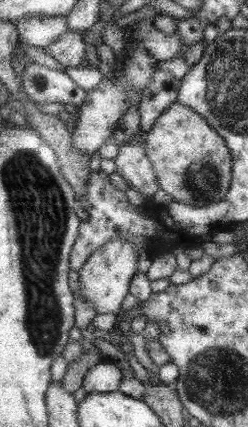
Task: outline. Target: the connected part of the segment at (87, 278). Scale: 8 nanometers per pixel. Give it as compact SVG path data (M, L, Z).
M112 238L105 246L97 249L89 261L79 271L82 289L78 296L86 302L94 304L99 313L113 313L117 315L122 310L122 301L130 293L130 283L138 273L138 252L132 242L124 238Z

